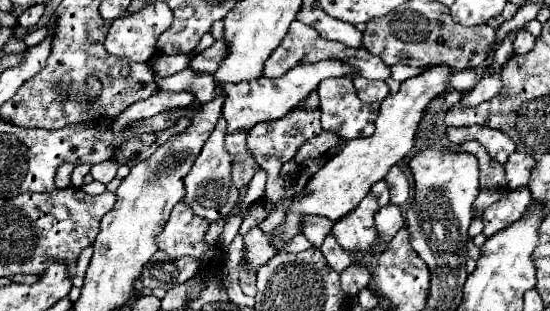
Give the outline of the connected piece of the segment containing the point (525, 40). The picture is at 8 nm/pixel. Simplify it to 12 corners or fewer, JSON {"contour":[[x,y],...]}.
{"contour":[[520,30],[514,40],[514,54],[528,54],[534,36]]}

